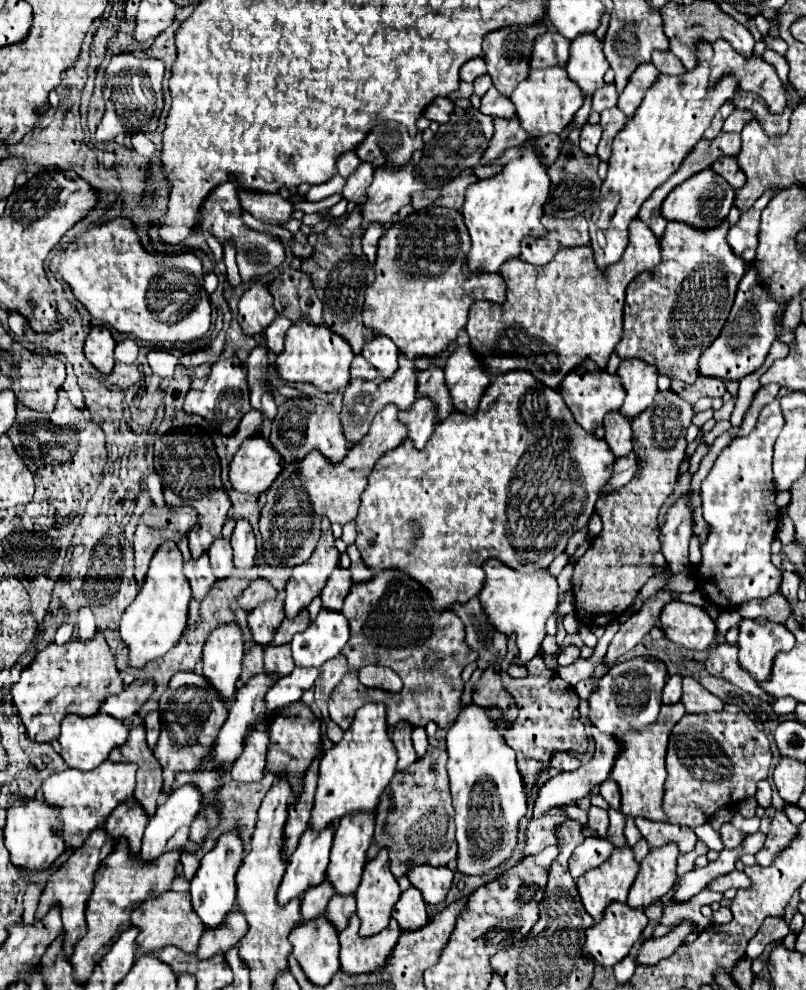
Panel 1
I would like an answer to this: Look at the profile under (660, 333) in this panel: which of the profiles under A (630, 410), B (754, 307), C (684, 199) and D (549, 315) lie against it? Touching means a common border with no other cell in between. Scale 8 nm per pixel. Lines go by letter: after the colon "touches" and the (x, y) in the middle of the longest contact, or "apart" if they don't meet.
A: touches (644, 362)
B: touches (725, 320)
C: touches (695, 226)
D: touches (626, 289)

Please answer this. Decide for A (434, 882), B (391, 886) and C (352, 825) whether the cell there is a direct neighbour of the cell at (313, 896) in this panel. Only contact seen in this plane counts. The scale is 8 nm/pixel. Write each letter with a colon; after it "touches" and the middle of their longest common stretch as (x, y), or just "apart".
A: apart
B: apart
C: touches (331, 884)

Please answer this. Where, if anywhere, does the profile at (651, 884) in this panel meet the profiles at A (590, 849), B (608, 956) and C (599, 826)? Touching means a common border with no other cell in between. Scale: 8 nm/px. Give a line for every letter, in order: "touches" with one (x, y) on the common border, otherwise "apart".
A: apart
B: touches (634, 907)
C: apart

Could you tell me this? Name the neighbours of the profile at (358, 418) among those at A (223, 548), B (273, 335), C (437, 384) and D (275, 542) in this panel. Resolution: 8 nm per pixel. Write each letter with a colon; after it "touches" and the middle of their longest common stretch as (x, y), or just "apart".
A: apart
B: apart
C: touches (416, 384)
D: touches (374, 417)

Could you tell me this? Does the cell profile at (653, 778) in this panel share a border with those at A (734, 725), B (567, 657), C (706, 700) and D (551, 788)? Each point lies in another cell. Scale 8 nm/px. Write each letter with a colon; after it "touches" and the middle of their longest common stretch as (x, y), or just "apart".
A: touches (666, 769)
B: apart
C: touches (683, 706)
D: touches (616, 755)

